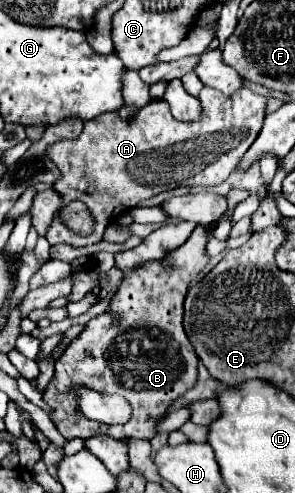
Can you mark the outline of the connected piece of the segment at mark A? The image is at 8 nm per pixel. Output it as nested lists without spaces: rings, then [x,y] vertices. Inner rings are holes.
[[[203,87],[203,91],[199,93],[199,101],[201,101],[203,111],[197,121],[185,123],[176,120],[170,113],[169,105],[163,99],[159,99],[159,101],[151,101],[149,105],[145,105],[141,113],[137,113],[137,116],[127,121],[123,121],[119,113],[115,111],[103,113],[101,117],[95,117],[93,121],[85,123],[85,129],[77,141],[59,141],[57,145],[53,145],[53,149],[49,149],[49,155],[61,171],[61,177],[53,183],[53,189],[61,195],[61,203],[59,203],[57,213],[53,215],[53,221],[47,229],[45,239],[51,245],[57,245],[57,243],[73,245],[73,243],[85,243],[87,237],[91,237],[91,235],[73,233],[61,221],[61,215],[59,215],[61,209],[73,201],[85,203],[85,207],[89,209],[95,221],[95,229],[93,229],[95,233],[97,229],[101,229],[101,225],[107,227],[107,223],[115,221],[115,217],[127,213],[129,209],[137,207],[143,199],[149,199],[157,193],[163,193],[163,191],[169,191],[181,185],[211,187],[211,185],[223,183],[231,175],[231,171],[237,167],[237,161],[241,161],[245,151],[257,139],[263,127],[267,101],[263,95],[251,91],[249,87],[241,87],[229,97],[219,93],[217,89]]]

